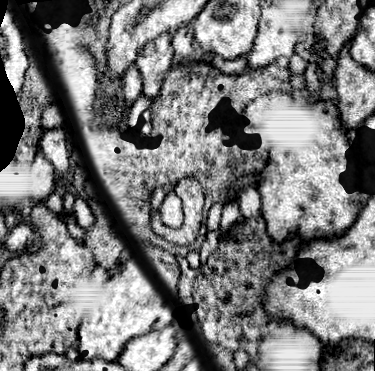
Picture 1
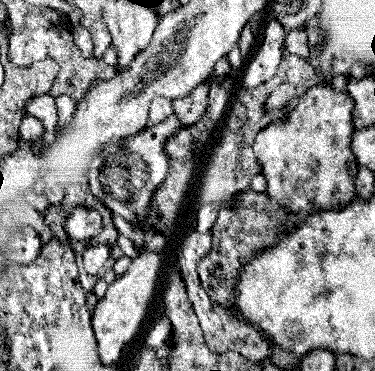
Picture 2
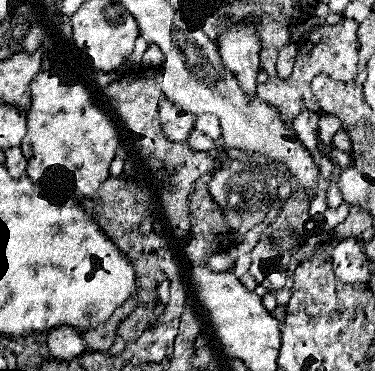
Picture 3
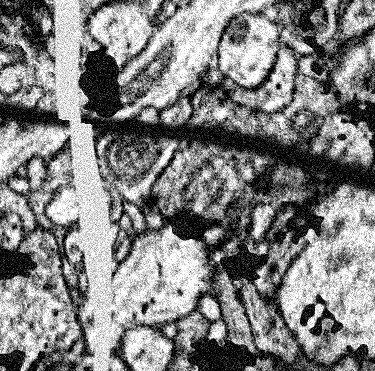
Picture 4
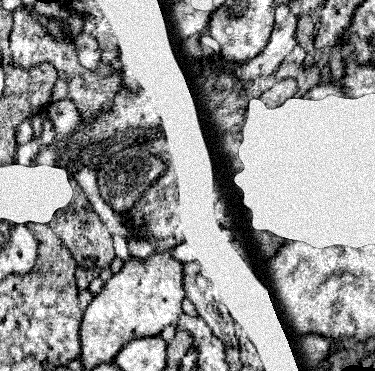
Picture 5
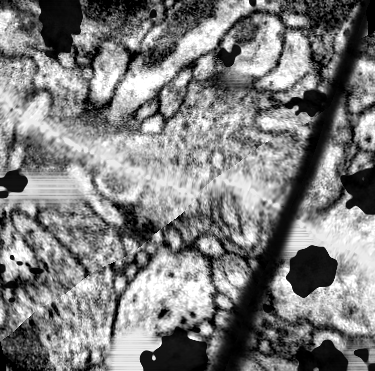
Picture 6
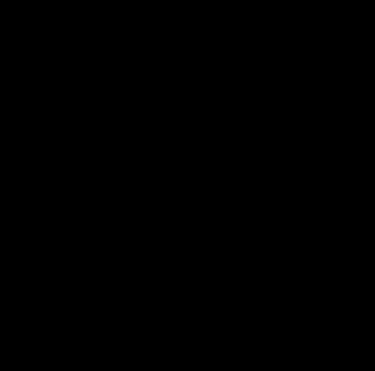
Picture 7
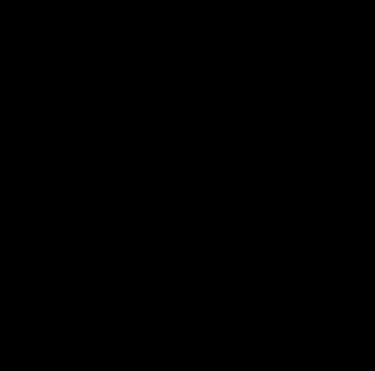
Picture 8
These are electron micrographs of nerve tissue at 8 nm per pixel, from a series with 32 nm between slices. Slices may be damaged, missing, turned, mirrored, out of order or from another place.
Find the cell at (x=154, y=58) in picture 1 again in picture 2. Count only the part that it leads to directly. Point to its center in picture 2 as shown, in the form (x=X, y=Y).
(x=190, y=109)

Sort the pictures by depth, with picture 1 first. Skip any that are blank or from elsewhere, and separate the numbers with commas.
1, 6, 5, 3, 2, 4

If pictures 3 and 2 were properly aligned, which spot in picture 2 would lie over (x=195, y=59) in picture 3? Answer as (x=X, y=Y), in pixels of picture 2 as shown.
(x=175, y=42)

